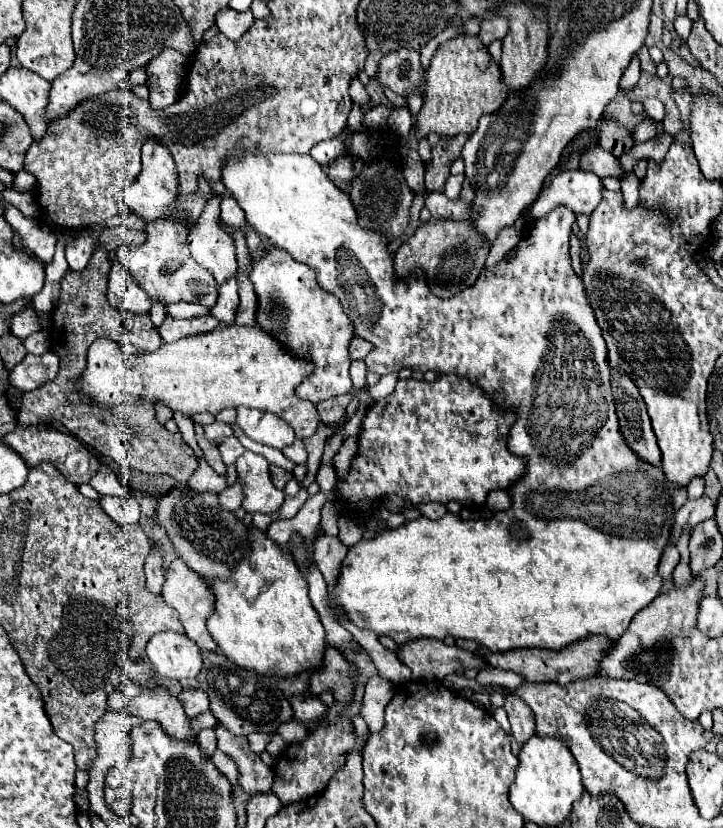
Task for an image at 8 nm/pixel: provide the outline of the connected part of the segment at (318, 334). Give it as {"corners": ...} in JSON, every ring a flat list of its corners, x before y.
{"corners":[[271,247,271,255,253,263,249,279,259,303,257,325,267,335,273,335,273,339,279,341,293,357,309,361,313,367,311,375,307,375,297,387,297,395,319,405,325,399,351,393,349,343,355,337,355,331,339,299,319,287,315,269,291,259,287,251]]}

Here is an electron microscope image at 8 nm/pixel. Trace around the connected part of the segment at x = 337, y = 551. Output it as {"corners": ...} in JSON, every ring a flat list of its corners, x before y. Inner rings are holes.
{"corners":[[323,535,315,543,315,563,321,569,325,581,327,581,328,594,333,591,335,581,337,581,337,569,347,553,347,547,339,537,327,537]]}

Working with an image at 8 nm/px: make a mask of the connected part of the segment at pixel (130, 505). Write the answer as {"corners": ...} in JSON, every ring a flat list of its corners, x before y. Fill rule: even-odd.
{"corners":[[131,495,131,499,125,497,101,497,99,505,103,507,103,511,115,519,119,525,133,525,139,521,139,503,137,499]]}

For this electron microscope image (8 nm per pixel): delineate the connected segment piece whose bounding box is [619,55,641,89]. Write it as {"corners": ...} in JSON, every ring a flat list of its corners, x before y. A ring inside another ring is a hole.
{"corners":[[637,55,631,59,631,65,627,67,627,71,623,73,623,77,621,77,621,81,619,81,619,85,621,85,621,89,631,89,637,81,639,81,639,73,641,73,641,63,639,63,639,59,637,59]]}

